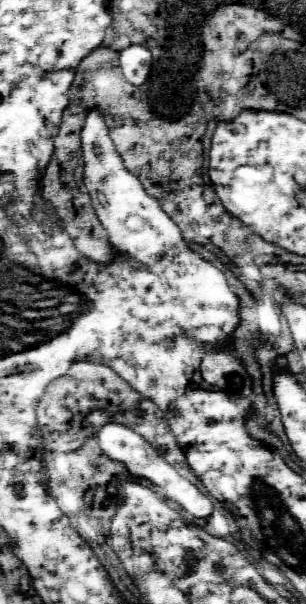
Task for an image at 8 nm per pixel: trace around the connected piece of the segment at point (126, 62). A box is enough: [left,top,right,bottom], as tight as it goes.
[120,46,152,84]

